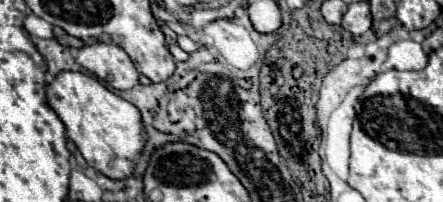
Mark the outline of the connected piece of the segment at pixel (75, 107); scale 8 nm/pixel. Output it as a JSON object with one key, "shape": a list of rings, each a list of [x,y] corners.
{"shape":[[[74,71],[56,75],[46,93],[50,107],[58,113],[58,117],[66,125],[68,137],[76,143],[90,167],[110,179],[128,179],[134,173],[144,147],[144,127],[140,111],[130,101],[112,93],[98,79]]]}

